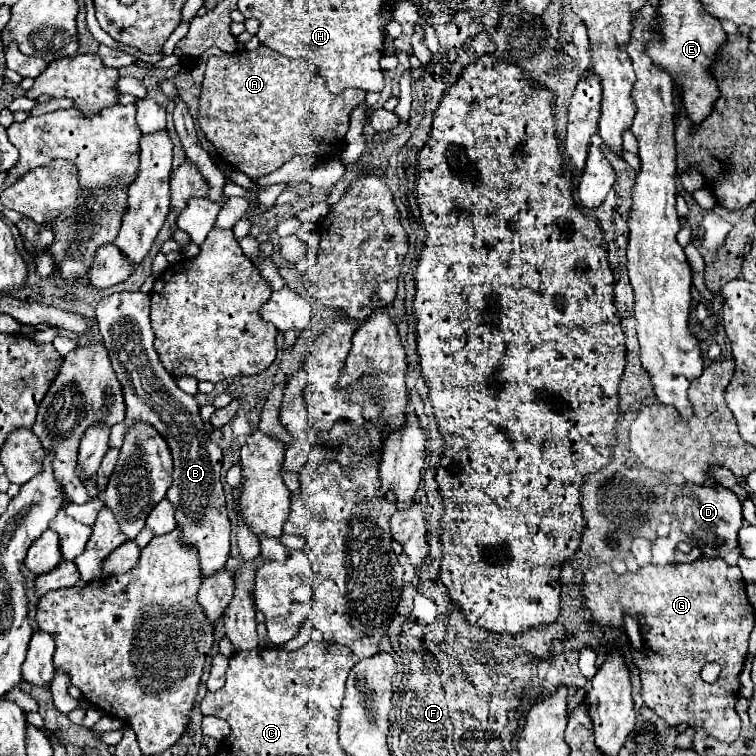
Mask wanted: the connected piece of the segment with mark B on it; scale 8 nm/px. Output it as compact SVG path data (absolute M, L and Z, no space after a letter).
M120 292L112 294L108 298L102 298L96 306L96 322L98 328L104 336L104 346L110 354L110 362L120 378L120 384L124 388L124 402L126 402L126 420L120 422L110 430L110 448L120 448L122 446L122 436L124 432L136 422L144 420L152 424L170 444L172 458L174 458L174 482L168 488L166 498L172 502L176 514L176 524L180 528L180 544L194 546L198 550L198 562L200 562L200 574L202 578L212 576L214 572L220 572L226 568L226 560L230 554L230 520L226 512L226 500L224 500L224 490L220 482L220 460L222 460L222 450L220 446L212 444L208 438L208 432L204 428L204 420L200 418L200 406L192 394L182 392L176 384L174 378L168 376L164 370L158 352L154 350L154 332L150 326L150 296L142 292Z

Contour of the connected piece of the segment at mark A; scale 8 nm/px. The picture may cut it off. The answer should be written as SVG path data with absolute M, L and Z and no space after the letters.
M260 44L252 52L236 50L232 54L208 58L200 94L198 126L228 166L244 172L252 182L256 182L258 178L272 174L298 154L316 160L322 156L324 160L338 156L346 146L344 138L350 128L350 114L364 100L364 96L366 92L354 88L342 92L340 96L332 96L332 92L328 92L326 88L324 78L318 74L318 68L310 60L286 58Z

